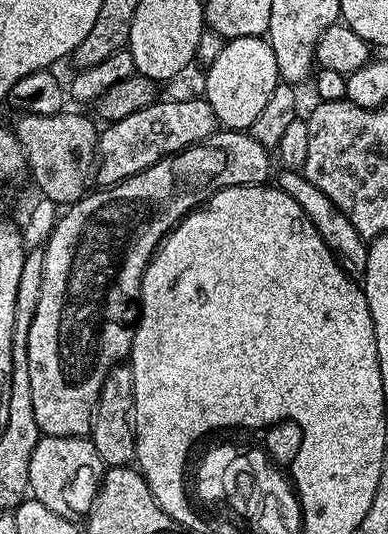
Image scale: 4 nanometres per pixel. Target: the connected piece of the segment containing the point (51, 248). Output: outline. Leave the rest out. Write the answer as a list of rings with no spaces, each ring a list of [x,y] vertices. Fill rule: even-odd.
[[[223,128],[212,134],[210,138],[206,138],[204,142],[197,142],[193,146],[185,147],[178,154],[170,154],[168,158],[157,160],[157,164],[145,168],[145,172],[137,172],[133,176],[126,178],[124,182],[118,182],[116,186],[96,189],[96,194],[94,192],[88,193],[86,196],[80,198],[79,201],[70,203],[58,215],[58,221],[47,238],[45,245],[42,247],[43,267],[41,268],[41,288],[37,296],[37,308],[33,316],[33,322],[29,327],[28,338],[30,391],[32,393],[33,413],[36,416],[37,428],[40,435],[73,436],[74,438],[90,435],[91,419],[95,416],[95,405],[99,399],[101,388],[107,383],[111,371],[130,355],[133,336],[135,335],[135,324],[139,321],[139,285],[143,279],[145,268],[151,263],[151,258],[155,255],[156,250],[159,249],[159,243],[192,210],[202,206],[207,199],[213,197],[217,192],[221,192],[225,188],[233,188],[234,186],[264,185],[270,179],[267,177],[271,174],[271,158],[267,154],[270,154],[268,147],[257,144],[257,140],[253,140],[253,136],[249,132]]]

